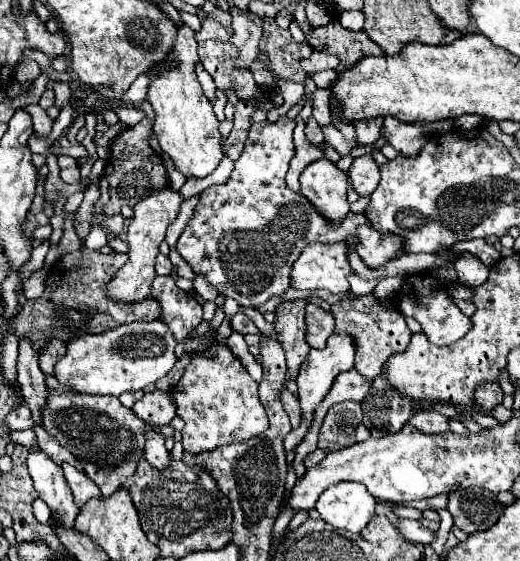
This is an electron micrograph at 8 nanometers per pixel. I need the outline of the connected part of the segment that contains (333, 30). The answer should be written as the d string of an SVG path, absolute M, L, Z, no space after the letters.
M329 23L323 27L315 27L309 39L309 45L315 51L331 53L339 57L337 73L343 73L343 69L353 67L357 61L361 61L367 55L383 55L383 49L375 45L365 31L347 31L339 23Z

